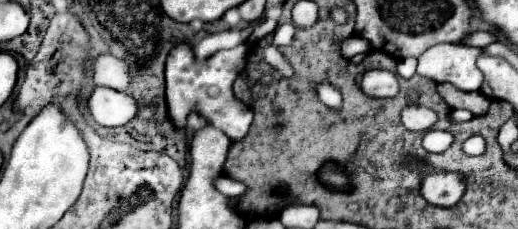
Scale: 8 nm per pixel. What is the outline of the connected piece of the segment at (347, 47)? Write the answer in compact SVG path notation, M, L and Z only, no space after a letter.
M362 37L346 39L346 43L342 43L342 53L346 57L354 57L358 53L368 53L368 51L370 51L370 43L366 43L366 39L362 39Z

